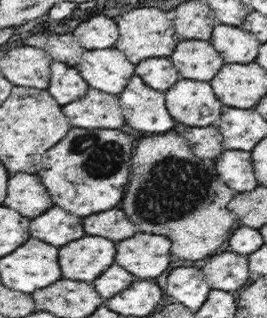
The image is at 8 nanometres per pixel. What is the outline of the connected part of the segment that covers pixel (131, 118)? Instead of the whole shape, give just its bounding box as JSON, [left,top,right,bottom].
[118,74,175,134]

